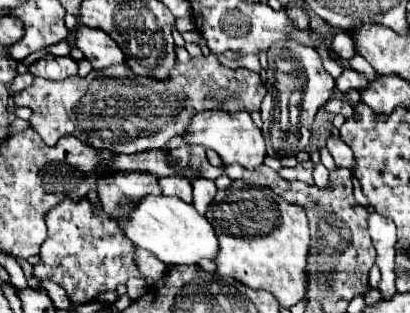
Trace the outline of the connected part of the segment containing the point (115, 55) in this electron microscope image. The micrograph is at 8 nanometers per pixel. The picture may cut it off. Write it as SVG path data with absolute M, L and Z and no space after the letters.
M81 25L75 45L83 51L85 59L91 61L93 69L105 69L115 63L125 63L123 51L117 47L117 43L113 43L113 39L109 39L109 35L105 35L105 31Z

